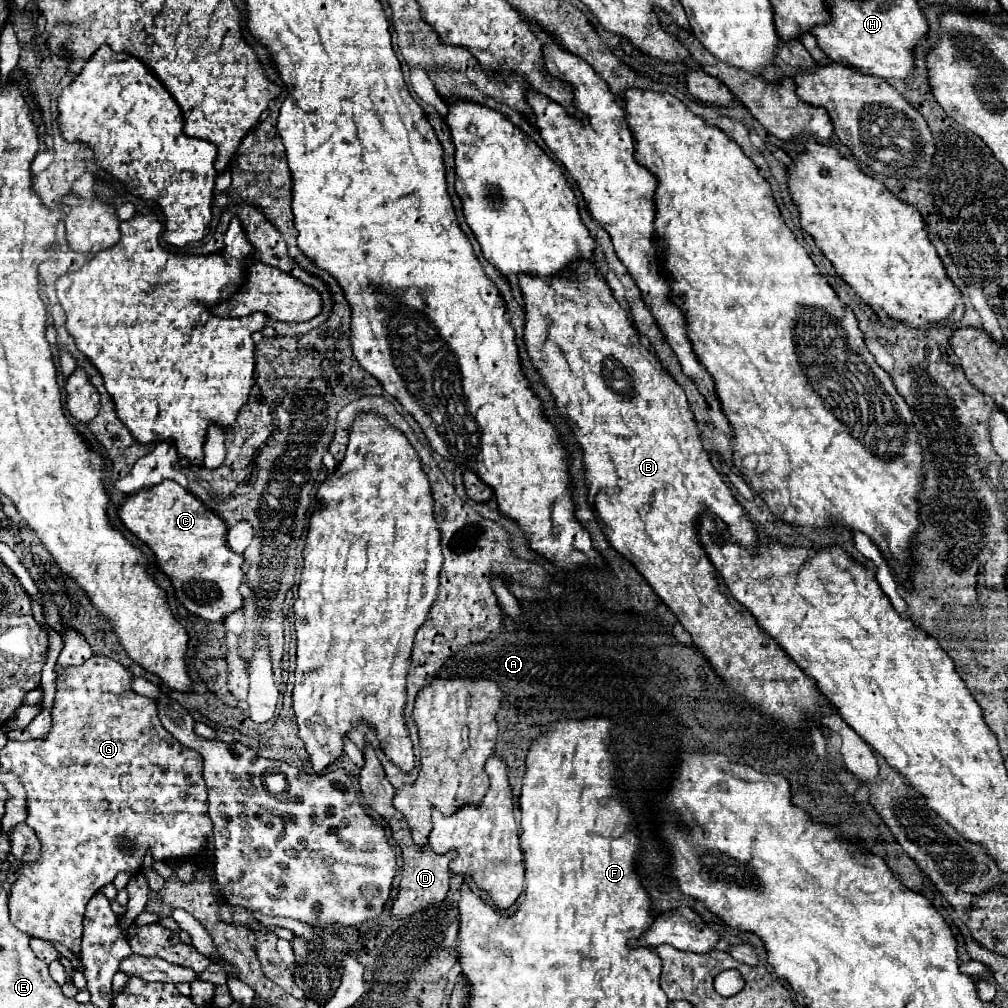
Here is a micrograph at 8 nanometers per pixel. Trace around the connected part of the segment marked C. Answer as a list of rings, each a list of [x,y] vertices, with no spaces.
[[[162,481],[156,487],[134,493],[120,507],[120,519],[132,533],[150,545],[160,569],[172,579],[176,597],[190,613],[222,623],[230,613],[242,609],[238,587],[244,581],[244,557],[226,545],[228,527],[222,517],[186,487],[176,481]]]

